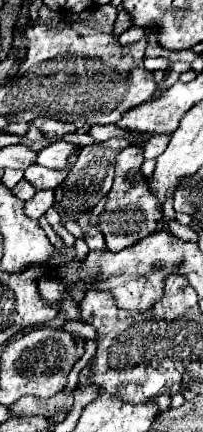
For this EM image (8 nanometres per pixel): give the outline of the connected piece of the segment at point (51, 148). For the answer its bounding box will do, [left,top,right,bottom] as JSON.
[35,141,77,169]

